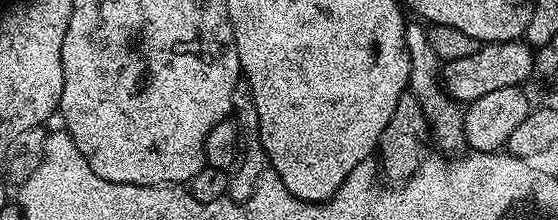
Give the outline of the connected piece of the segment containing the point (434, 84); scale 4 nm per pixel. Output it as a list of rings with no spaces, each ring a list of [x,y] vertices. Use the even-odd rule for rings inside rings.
[[[413,19],[405,26],[405,42],[409,56],[408,92],[415,95],[421,104],[423,115],[431,130],[432,140],[449,155],[457,155],[466,148],[465,143],[465,109],[454,101],[441,86],[442,59],[435,53],[428,39],[428,28],[420,20]],[[461,149],[461,150],[460,150]],[[449,152],[449,153],[448,153]]]

